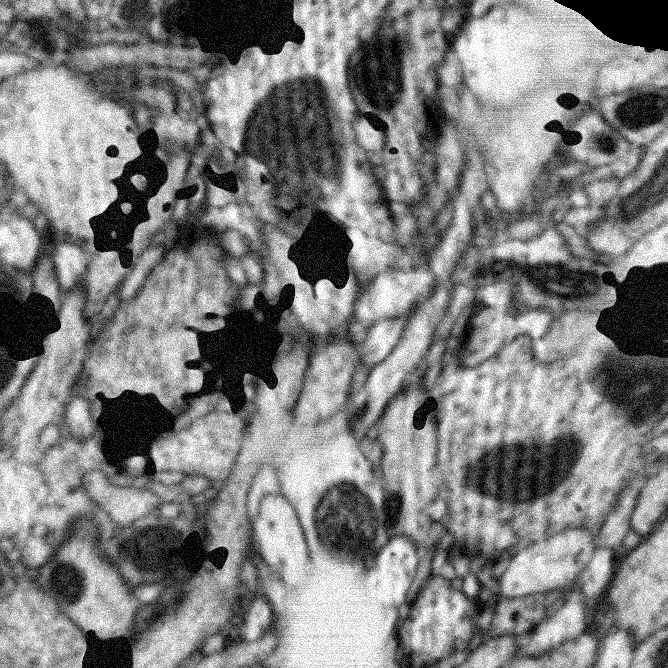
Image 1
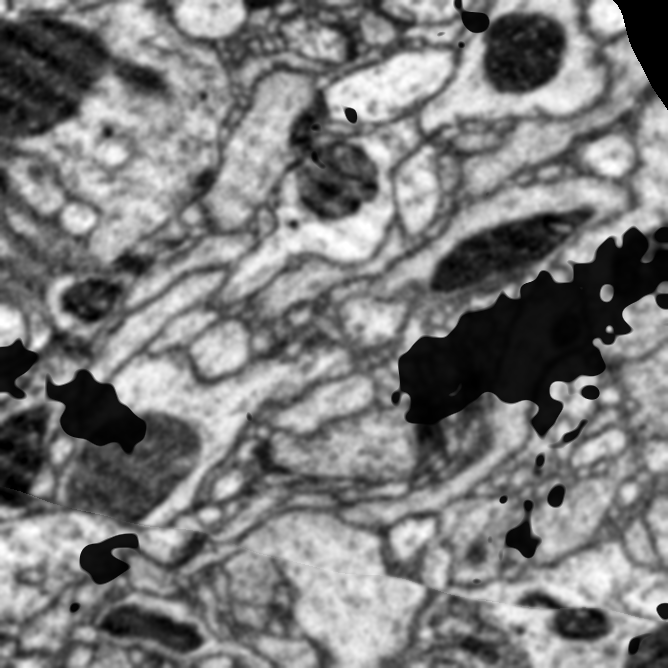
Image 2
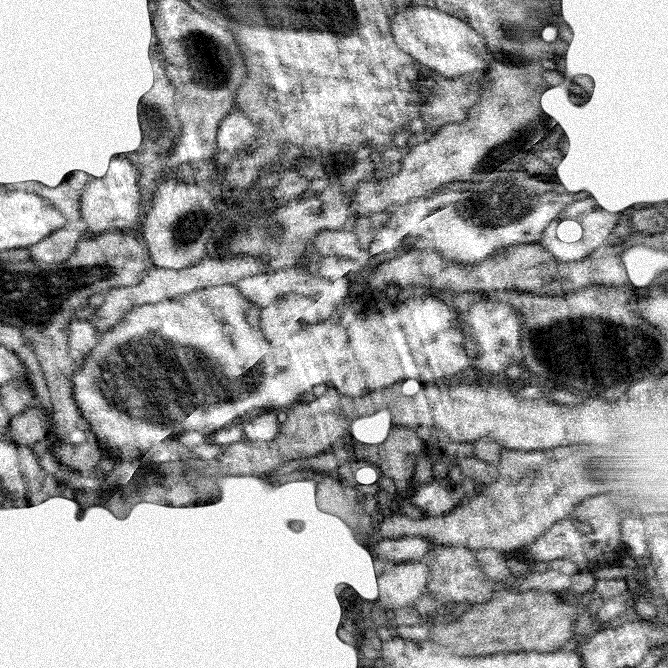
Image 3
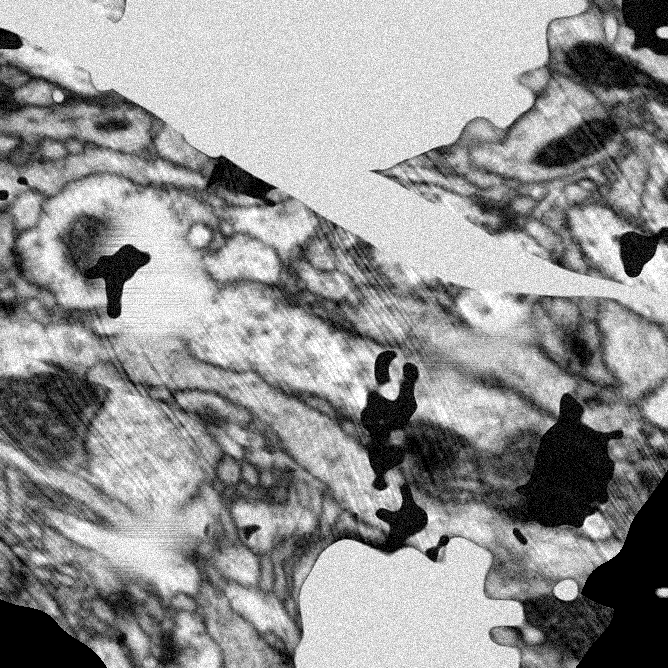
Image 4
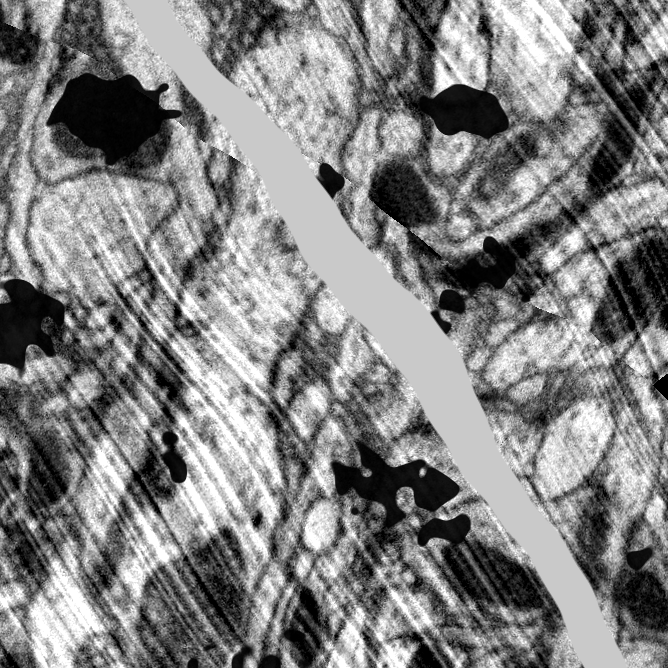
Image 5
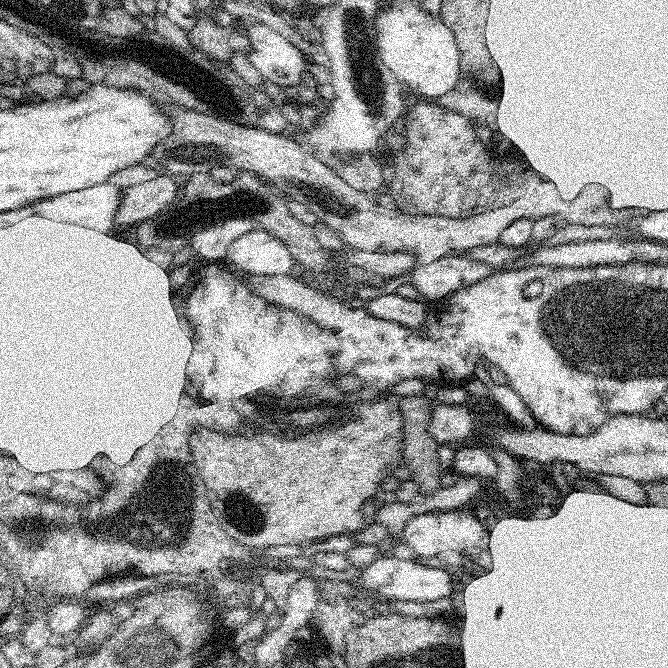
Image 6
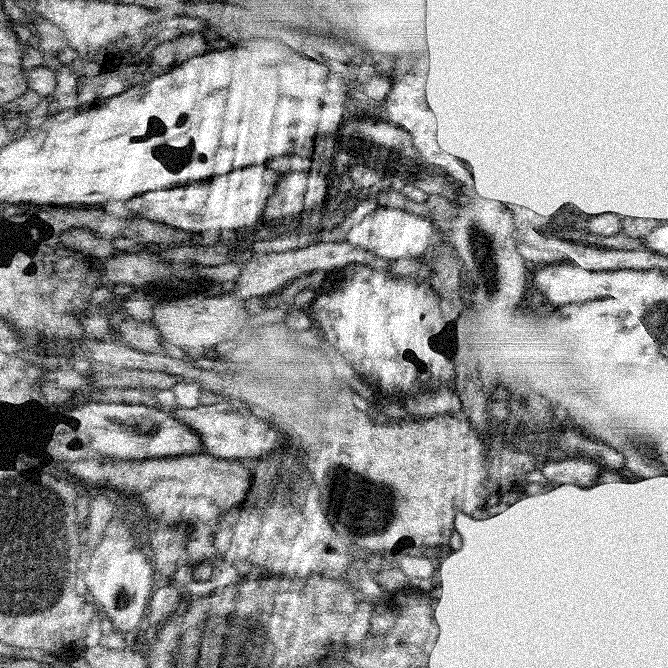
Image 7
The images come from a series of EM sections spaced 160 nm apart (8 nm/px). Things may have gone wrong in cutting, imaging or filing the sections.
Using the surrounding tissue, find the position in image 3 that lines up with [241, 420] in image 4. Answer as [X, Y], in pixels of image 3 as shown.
[414, 439]

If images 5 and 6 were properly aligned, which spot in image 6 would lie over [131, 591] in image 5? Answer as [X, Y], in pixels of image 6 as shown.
[588, 393]

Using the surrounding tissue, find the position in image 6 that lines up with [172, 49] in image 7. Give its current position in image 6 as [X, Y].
[51, 75]

